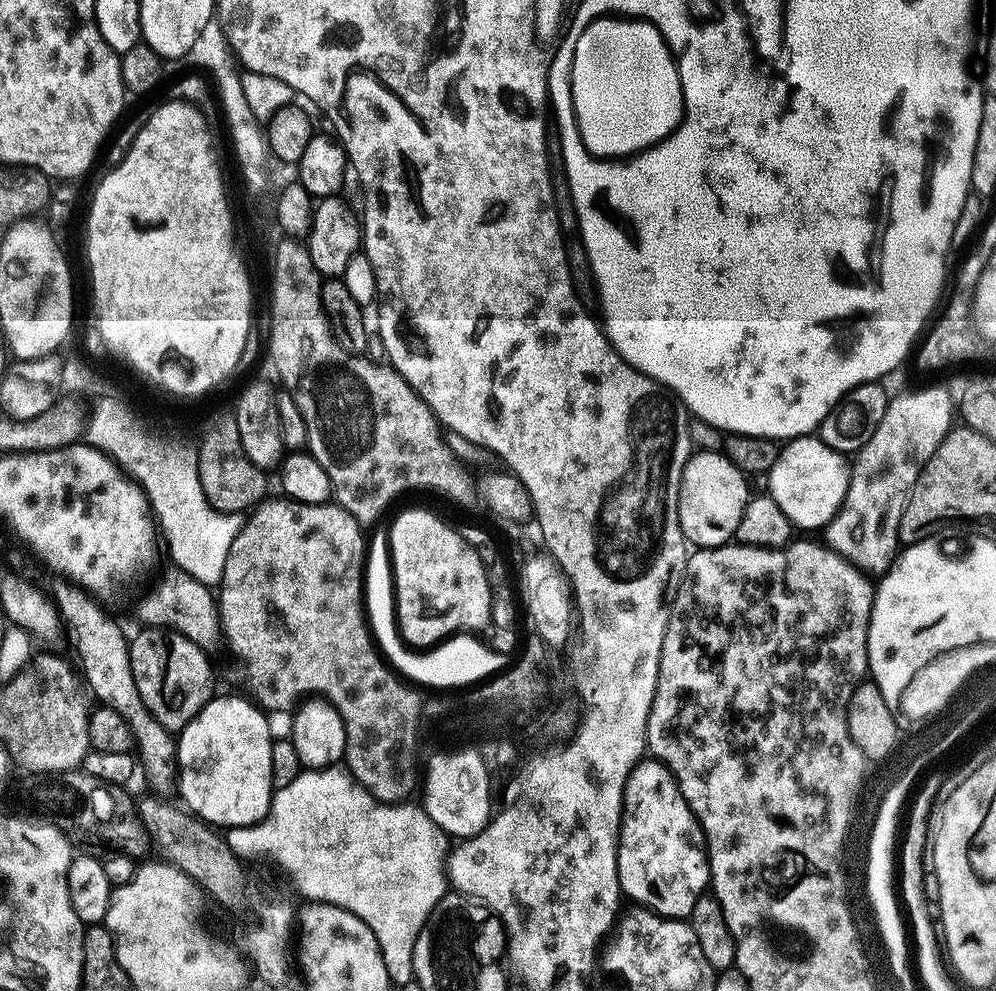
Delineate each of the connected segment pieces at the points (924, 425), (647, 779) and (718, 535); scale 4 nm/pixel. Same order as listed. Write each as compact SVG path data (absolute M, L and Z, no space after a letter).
M920 388L905 396L893 395L886 414L882 414L882 422L878 422L878 430L874 430L870 442L855 453L846 498L836 517L823 529L822 536L828 547L861 572L883 574L892 567L901 547L898 526L902 510L920 471L952 431L952 416L954 420L954 396L944 388Z
M641 759L624 787L620 844L616 847L620 890L637 905L670 920L691 917L694 902L710 884L708 850L700 821L690 810L672 771L661 760Z
M693 451L682 470L678 490L678 518L689 545L697 549L720 548L735 537L750 499L748 483L749 477L740 472L723 451Z

